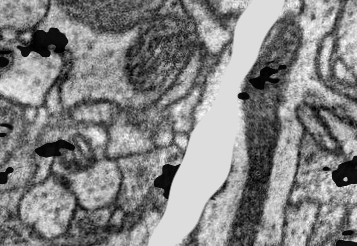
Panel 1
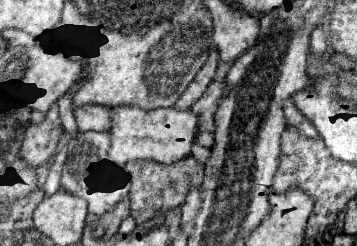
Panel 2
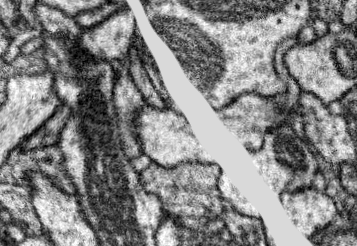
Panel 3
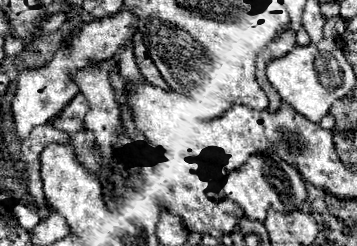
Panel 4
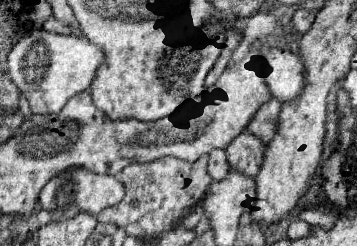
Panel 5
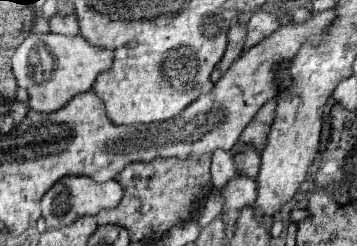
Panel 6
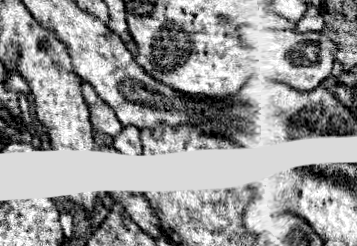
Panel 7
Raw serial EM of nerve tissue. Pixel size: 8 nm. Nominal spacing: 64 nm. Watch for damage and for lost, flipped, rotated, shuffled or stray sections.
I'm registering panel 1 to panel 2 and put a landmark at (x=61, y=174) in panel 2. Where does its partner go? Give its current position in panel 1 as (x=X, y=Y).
(x=51, y=169)

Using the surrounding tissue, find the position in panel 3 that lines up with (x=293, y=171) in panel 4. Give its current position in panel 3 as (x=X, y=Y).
(x=311, y=154)

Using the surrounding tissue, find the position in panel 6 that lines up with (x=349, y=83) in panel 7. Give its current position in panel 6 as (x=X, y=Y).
(x=3, y=104)

